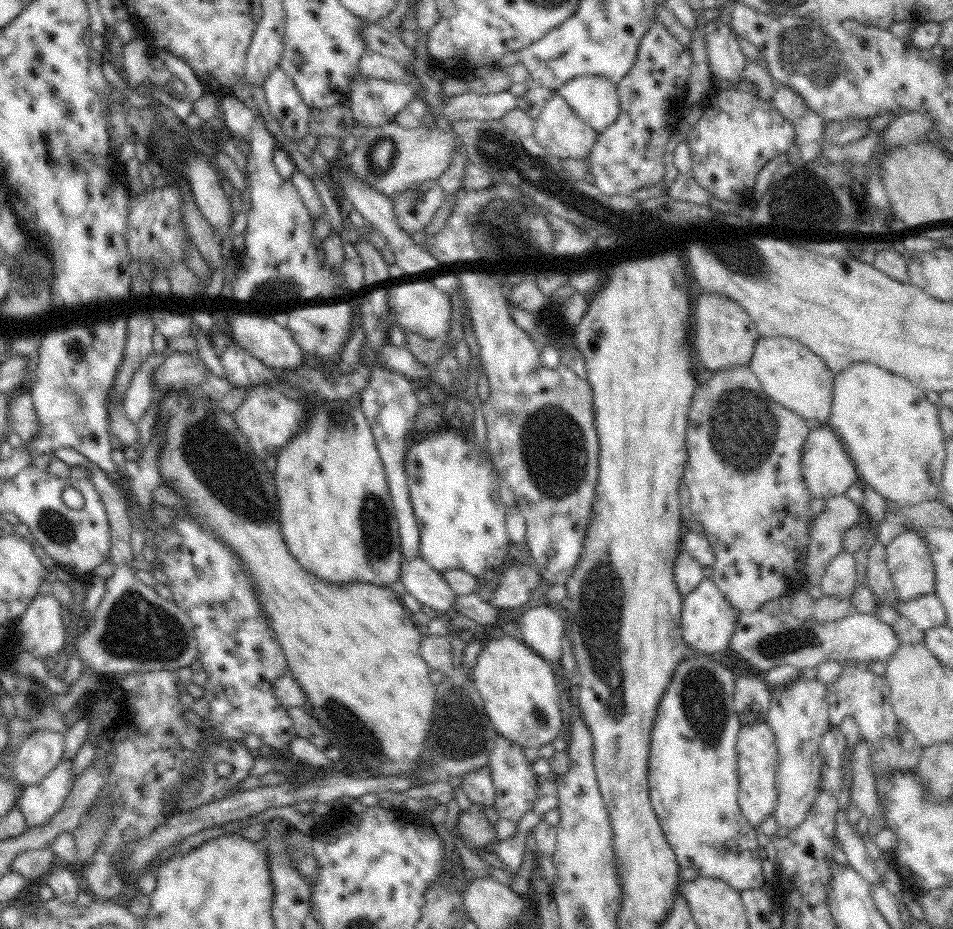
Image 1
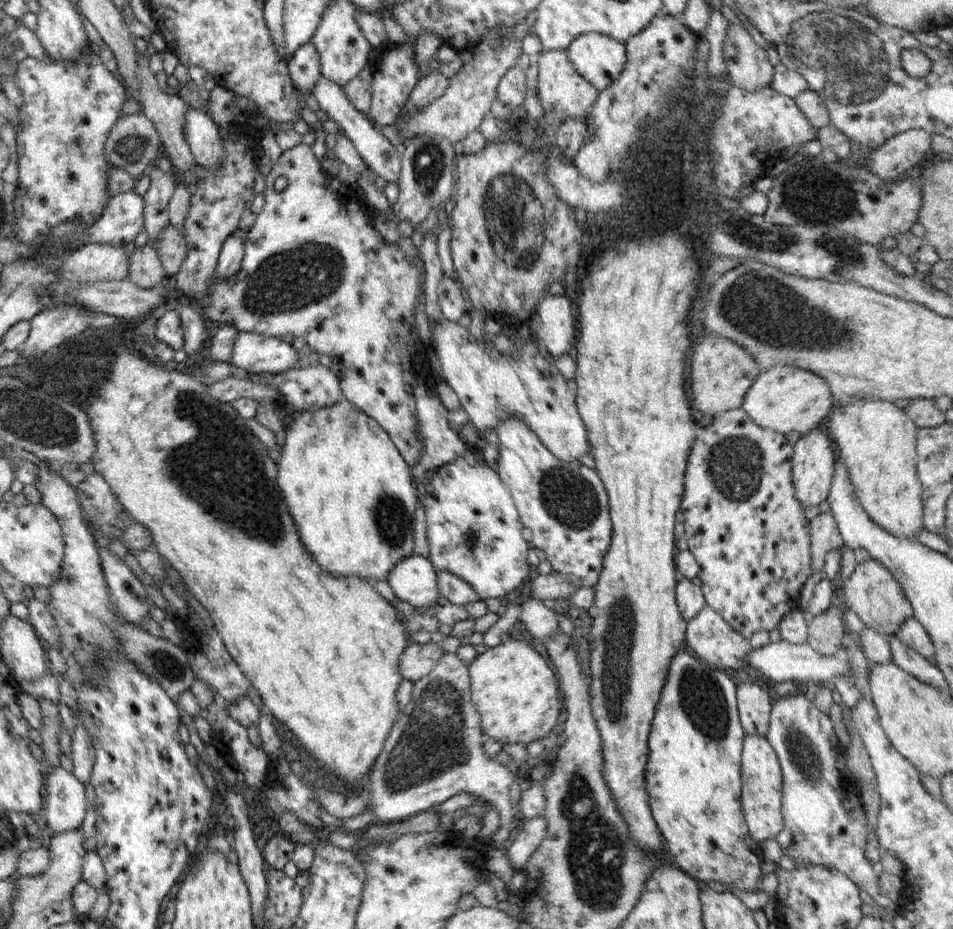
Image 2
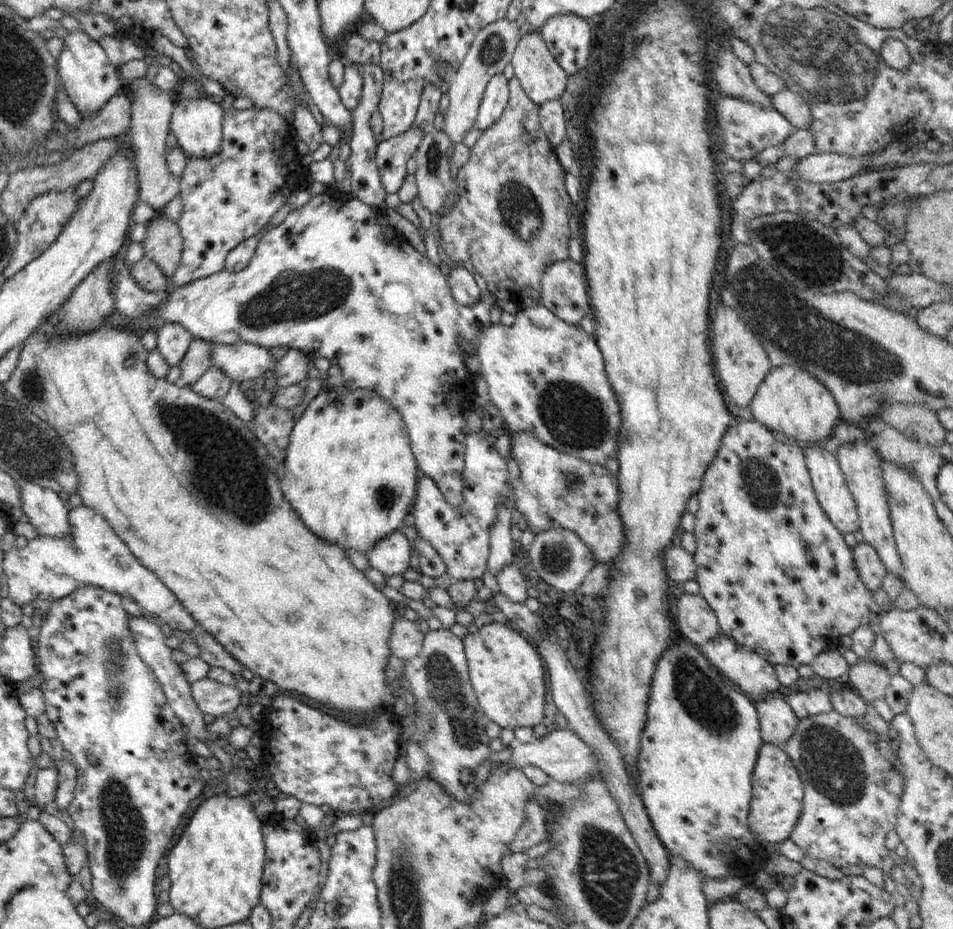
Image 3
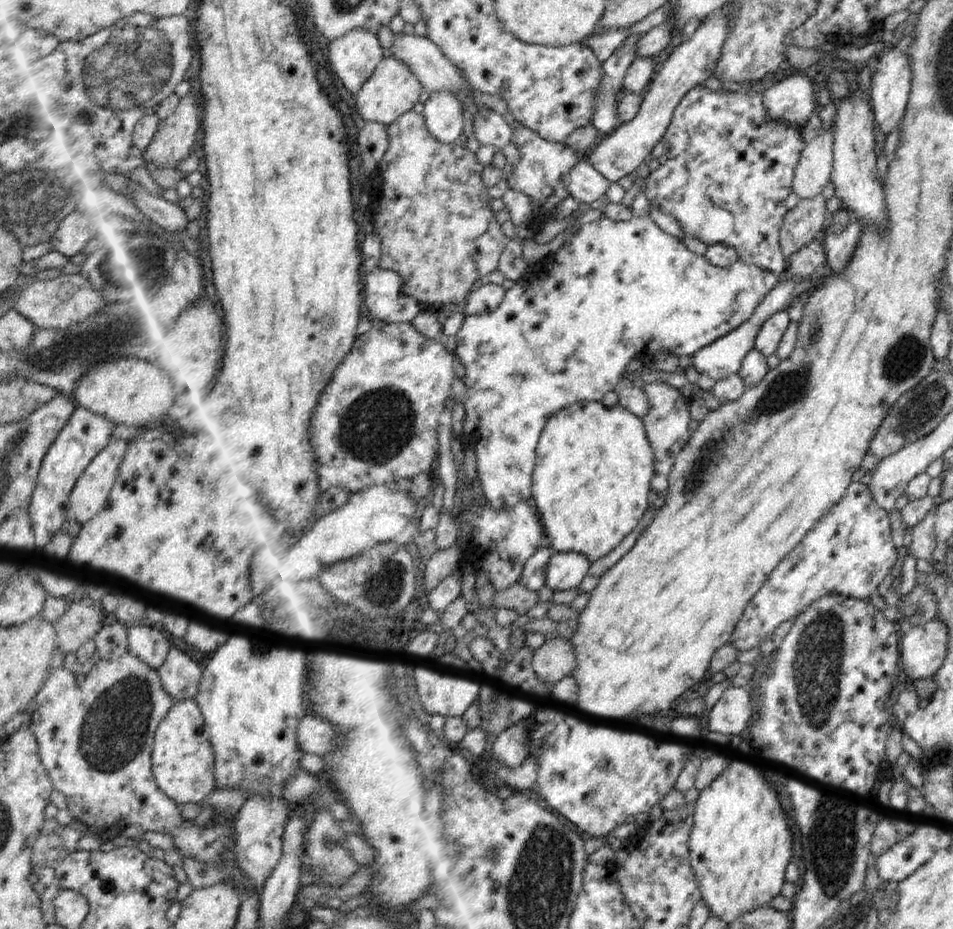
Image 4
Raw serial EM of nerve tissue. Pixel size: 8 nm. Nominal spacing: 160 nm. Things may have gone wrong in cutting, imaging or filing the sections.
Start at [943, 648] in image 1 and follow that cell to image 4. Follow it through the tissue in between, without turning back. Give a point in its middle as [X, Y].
[22, 598]

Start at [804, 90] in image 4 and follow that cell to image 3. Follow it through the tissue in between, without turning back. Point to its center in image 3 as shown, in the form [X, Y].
[199, 122]

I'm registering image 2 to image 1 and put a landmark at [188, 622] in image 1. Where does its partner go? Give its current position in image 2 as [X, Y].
[168, 646]

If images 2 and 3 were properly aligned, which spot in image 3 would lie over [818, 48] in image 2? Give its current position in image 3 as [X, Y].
[795, 41]

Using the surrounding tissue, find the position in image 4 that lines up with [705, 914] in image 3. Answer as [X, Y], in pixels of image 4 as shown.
[246, 887]

